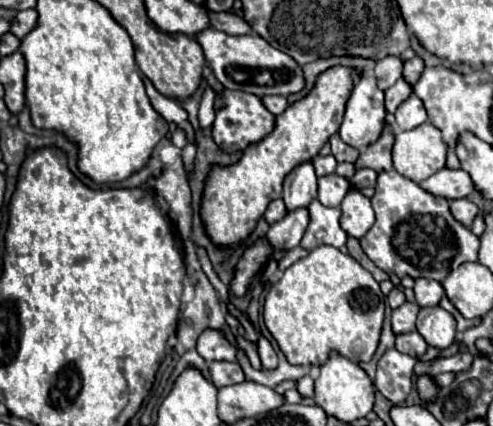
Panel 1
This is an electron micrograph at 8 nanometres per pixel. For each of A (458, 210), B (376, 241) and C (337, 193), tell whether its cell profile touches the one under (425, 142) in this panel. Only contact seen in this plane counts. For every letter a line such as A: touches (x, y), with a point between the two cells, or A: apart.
A: apart
B: touches (404, 176)
C: apart

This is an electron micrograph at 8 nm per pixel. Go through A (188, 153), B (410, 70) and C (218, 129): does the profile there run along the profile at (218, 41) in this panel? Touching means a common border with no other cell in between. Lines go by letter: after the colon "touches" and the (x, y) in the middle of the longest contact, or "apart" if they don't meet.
A: apart
B: apart
C: touches (243, 91)

